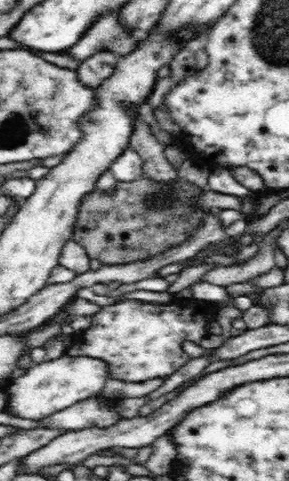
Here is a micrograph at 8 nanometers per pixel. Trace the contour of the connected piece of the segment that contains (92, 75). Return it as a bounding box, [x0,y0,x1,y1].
[73,50,118,90]

